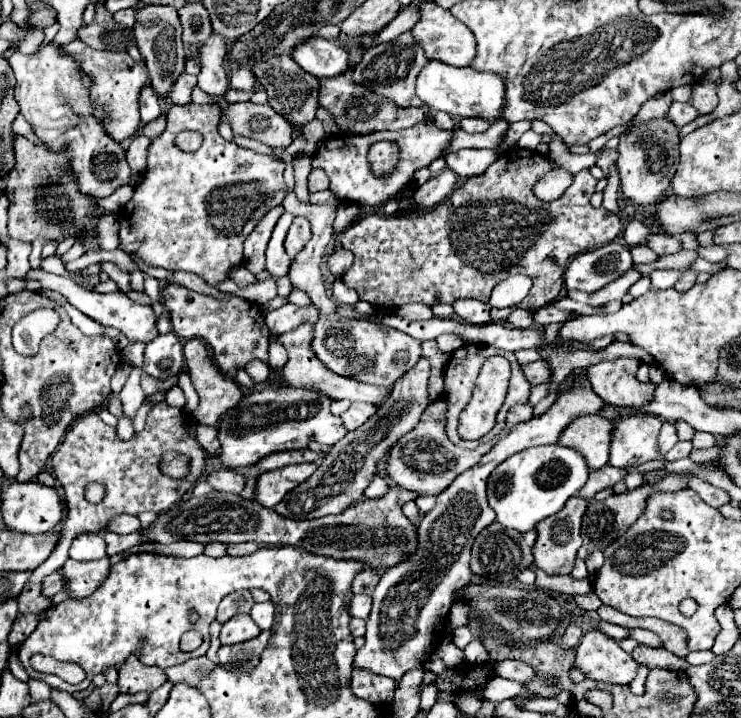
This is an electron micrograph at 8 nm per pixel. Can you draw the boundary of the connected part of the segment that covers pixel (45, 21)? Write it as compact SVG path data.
M45 8L45 10L37 10L31 14L31 26L33 28L45 28L45 26L51 26L55 24L55 16L57 12L53 8Z

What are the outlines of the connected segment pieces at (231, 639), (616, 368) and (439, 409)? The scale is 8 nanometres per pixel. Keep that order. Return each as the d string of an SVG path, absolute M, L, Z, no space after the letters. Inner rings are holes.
M235 614L221 628L221 644L239 644L259 636L259 626L251 620L249 614Z
M631 358L599 362L589 368L589 378L591 378L593 390L613 406L643 406L653 398L655 386L653 384L639 384L635 378L637 368L639 368L639 360L631 360Z
M445 398L435 400L423 412L419 424L411 432L401 436L399 442L391 448L389 460L387 460L387 474L401 488L409 488L417 494L439 494L461 472L475 466L481 460L481 456L491 450L493 442L479 444L477 450L465 450L451 444L451 440L445 434L445 412L447 412L447 400Z

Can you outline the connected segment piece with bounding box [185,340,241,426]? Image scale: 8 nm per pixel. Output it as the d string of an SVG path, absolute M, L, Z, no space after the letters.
M189 340L185 344L185 360L187 360L187 368L189 368L189 374L191 374L191 382L201 398L199 402L199 408L193 412L193 418L195 422L199 424L209 424L209 426L217 426L221 416L233 408L239 398L241 398L241 390L239 386L235 384L235 380L231 380L229 376L223 376L223 372L219 372L219 368L213 364L211 356L209 356L209 350L205 348L205 344L201 340Z

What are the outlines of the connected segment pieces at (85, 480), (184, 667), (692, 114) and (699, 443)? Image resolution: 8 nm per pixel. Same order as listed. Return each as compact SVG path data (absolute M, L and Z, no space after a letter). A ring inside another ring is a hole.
M165 402L153 406L147 414L145 428L139 434L133 434L131 440L119 440L113 426L107 426L97 412L89 412L87 416L81 416L75 420L75 424L69 428L63 444L53 454L53 474L61 482L67 498L67 518L65 526L59 534L59 544L53 550L53 554L33 570L33 576L25 588L25 592L17 598L19 612L21 614L39 614L49 606L49 598L41 594L41 582L47 574L61 568L67 560L67 550L75 536L85 532L101 532L107 526L107 520L119 516L119 514L141 514L145 510L153 512L165 512L171 508L171 504L179 502L183 494L187 494L195 482L205 472L205 460L207 452L199 448L199 442L195 436L187 432L189 418L183 408L173 408ZM167 450L183 452L191 458L191 474L183 480L173 480L159 470L159 458ZM89 482L101 482L107 486L107 494L103 502L89 504L83 496Z
M201 656L201 658L193 658L193 660L187 660L179 666L171 666L167 668L167 676L173 684L179 684L179 682L187 682L189 686L197 686L199 684L199 678L203 676L209 676L209 672L213 670L213 662L207 658L207 656Z
M673 102L671 108L669 108L669 114L667 114L667 118L675 120L675 124L679 128L685 126L687 122L695 120L697 116L699 116L699 112L695 112L695 108L691 104L683 104L683 102Z
M695 432L693 440L691 440L693 448L711 448L711 446L715 446L715 442L717 440L711 434L707 434L707 432Z

